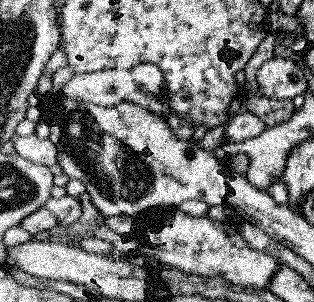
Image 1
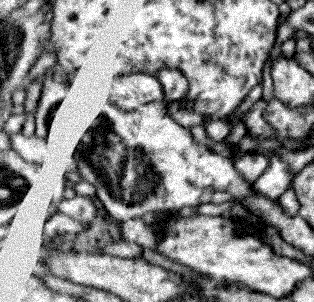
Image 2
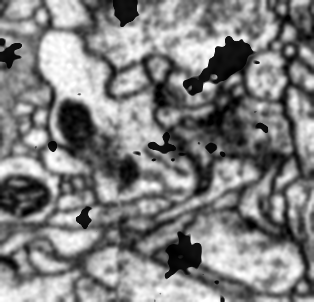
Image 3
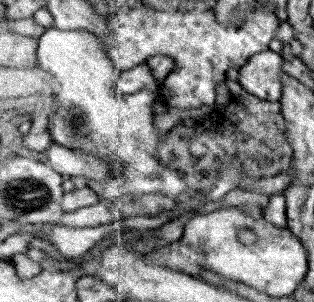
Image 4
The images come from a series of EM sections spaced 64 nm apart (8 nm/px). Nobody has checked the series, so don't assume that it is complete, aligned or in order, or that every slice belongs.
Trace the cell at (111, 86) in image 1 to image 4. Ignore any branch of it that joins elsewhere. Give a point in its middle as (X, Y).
(140, 78)

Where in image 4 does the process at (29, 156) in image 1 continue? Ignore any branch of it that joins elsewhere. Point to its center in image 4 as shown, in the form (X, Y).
(65, 161)

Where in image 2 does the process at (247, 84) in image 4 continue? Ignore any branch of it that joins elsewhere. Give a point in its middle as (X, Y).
(293, 84)

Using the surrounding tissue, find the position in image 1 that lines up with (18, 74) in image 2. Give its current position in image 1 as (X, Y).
(28, 78)

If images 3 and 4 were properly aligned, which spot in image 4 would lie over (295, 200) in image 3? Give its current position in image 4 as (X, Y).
(295, 200)

